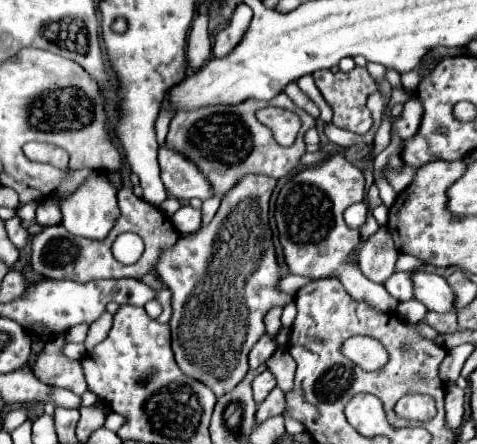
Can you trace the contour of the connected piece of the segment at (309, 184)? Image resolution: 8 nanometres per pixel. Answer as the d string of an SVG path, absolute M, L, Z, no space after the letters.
M334 154L322 164L298 172L280 190L274 212L284 262L290 274L300 274L314 280L324 276L338 276L338 280L354 300L365 301L378 310L391 313L395 311L398 301L383 285L368 280L360 272L358 264L352 262L352 252L360 244L360 234L346 226L342 214L348 206L362 200L364 176L346 160L344 154Z

